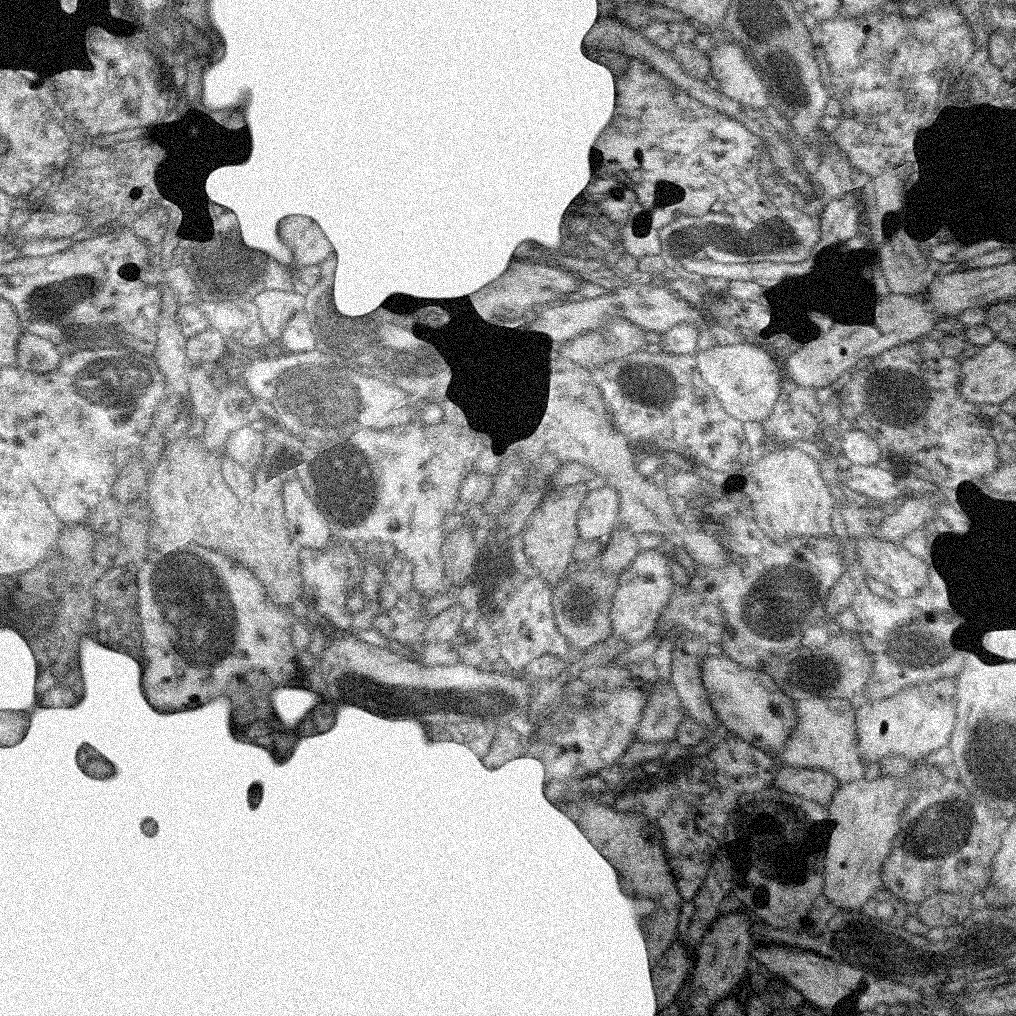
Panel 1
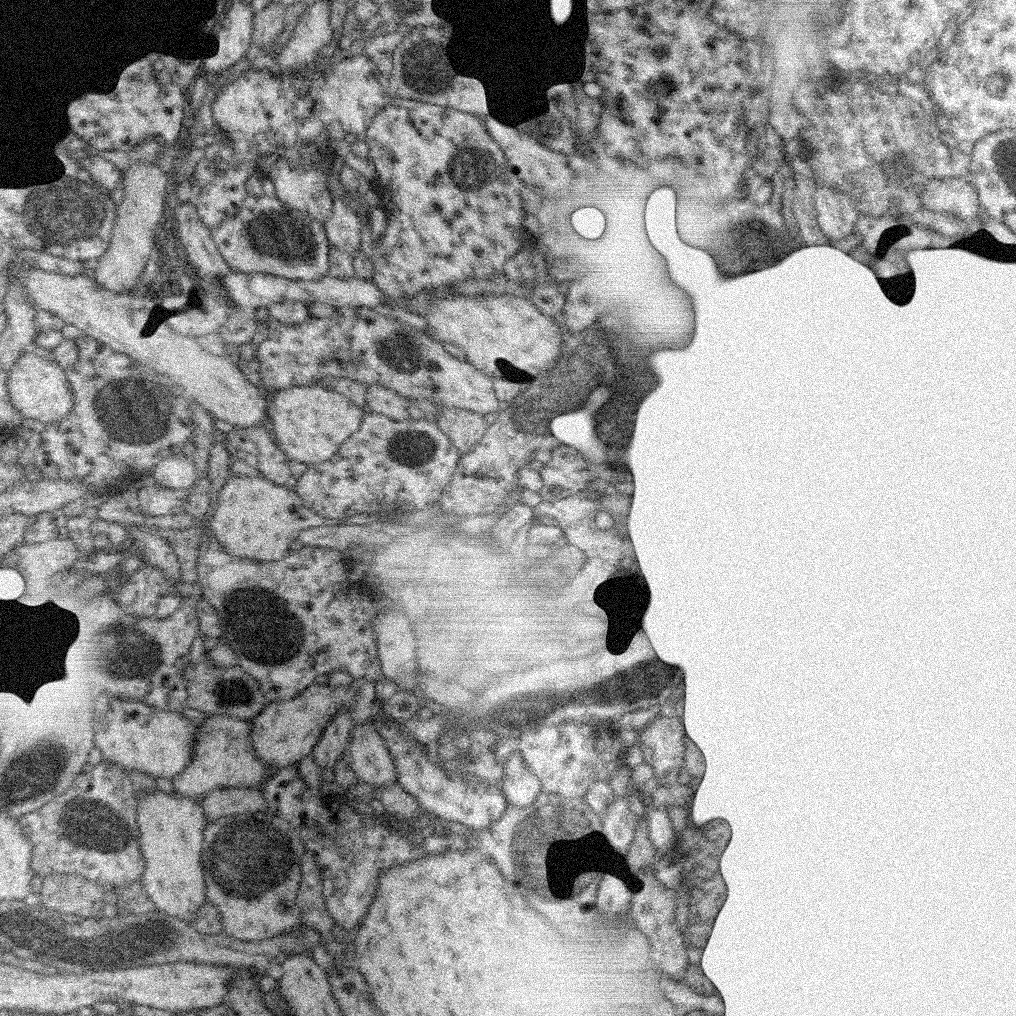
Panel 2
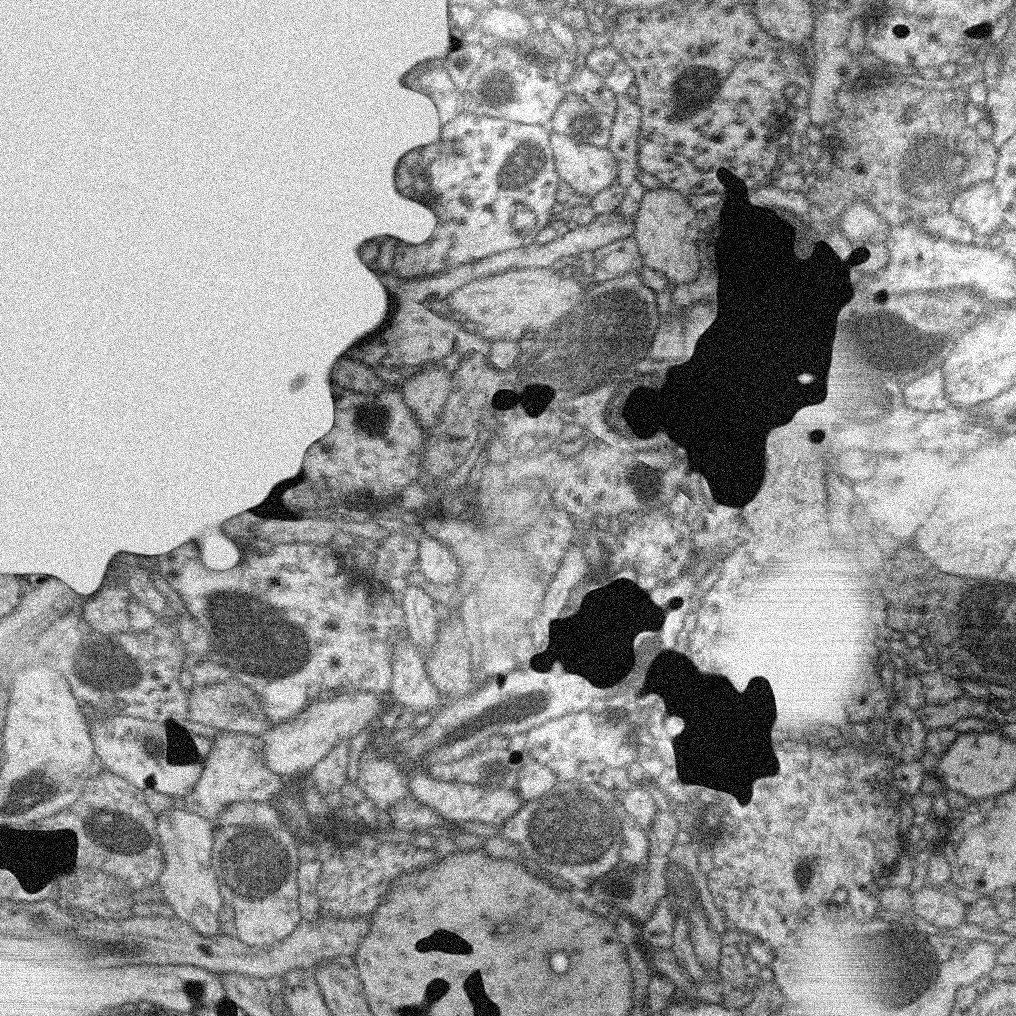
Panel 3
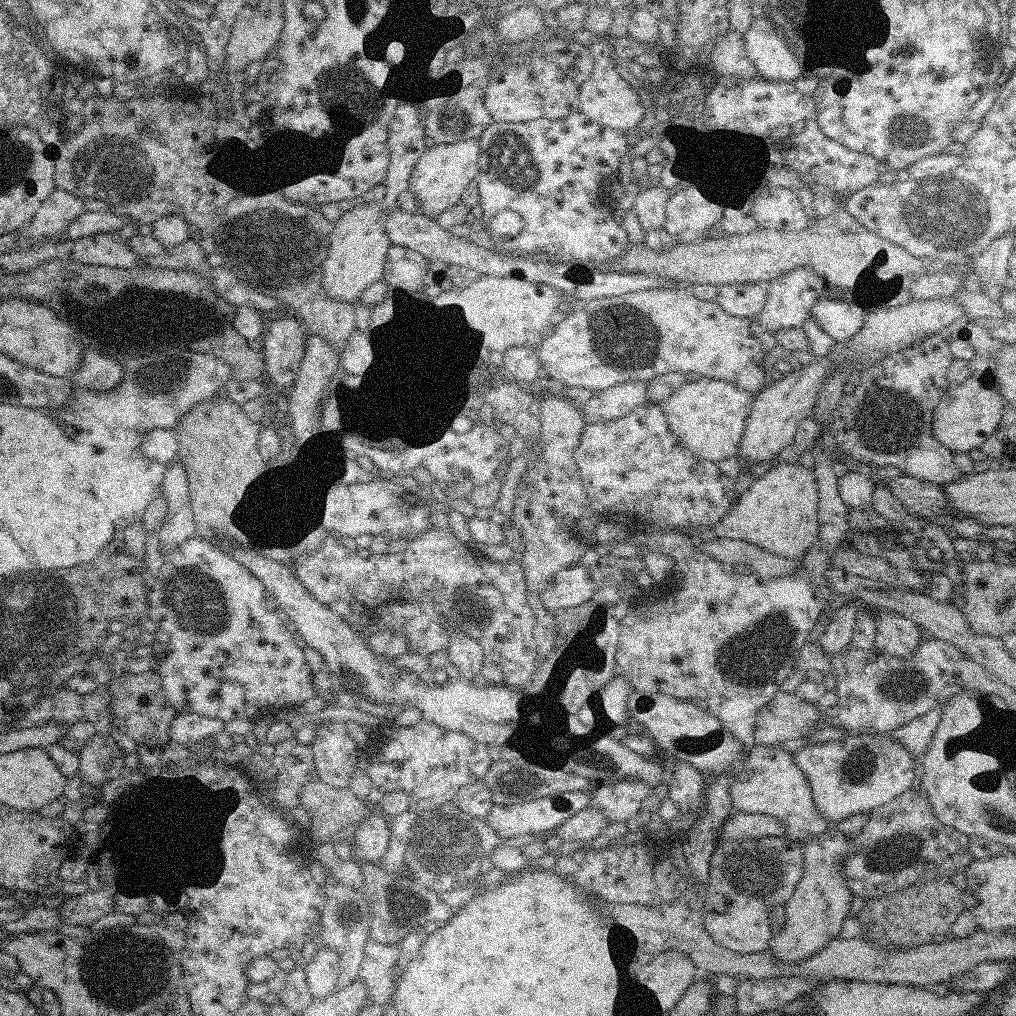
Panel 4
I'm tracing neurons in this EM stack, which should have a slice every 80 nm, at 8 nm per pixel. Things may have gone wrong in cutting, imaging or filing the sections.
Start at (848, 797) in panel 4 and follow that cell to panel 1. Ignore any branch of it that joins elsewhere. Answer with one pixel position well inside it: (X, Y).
(915, 722)

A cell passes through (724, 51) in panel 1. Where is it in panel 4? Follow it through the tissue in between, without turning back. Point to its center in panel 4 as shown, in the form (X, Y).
(766, 46)

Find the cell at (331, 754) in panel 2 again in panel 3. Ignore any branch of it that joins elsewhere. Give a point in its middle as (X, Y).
(328, 775)

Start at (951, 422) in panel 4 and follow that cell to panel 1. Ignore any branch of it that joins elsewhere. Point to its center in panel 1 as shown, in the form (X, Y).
(991, 376)

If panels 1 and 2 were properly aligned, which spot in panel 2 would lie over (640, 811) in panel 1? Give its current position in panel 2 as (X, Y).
(386, 852)

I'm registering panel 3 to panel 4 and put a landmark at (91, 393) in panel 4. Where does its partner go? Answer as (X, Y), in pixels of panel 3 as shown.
(926, 421)

